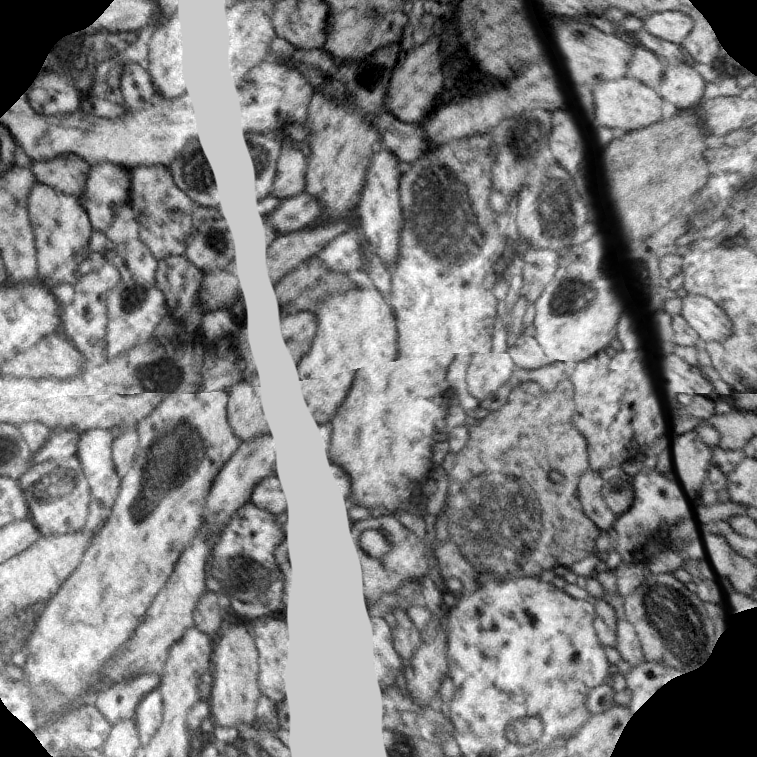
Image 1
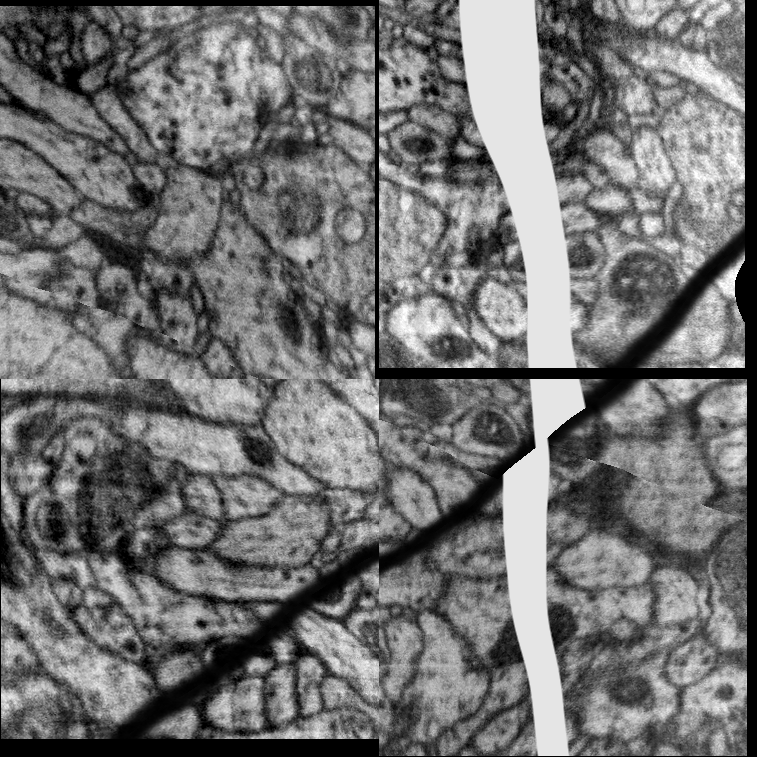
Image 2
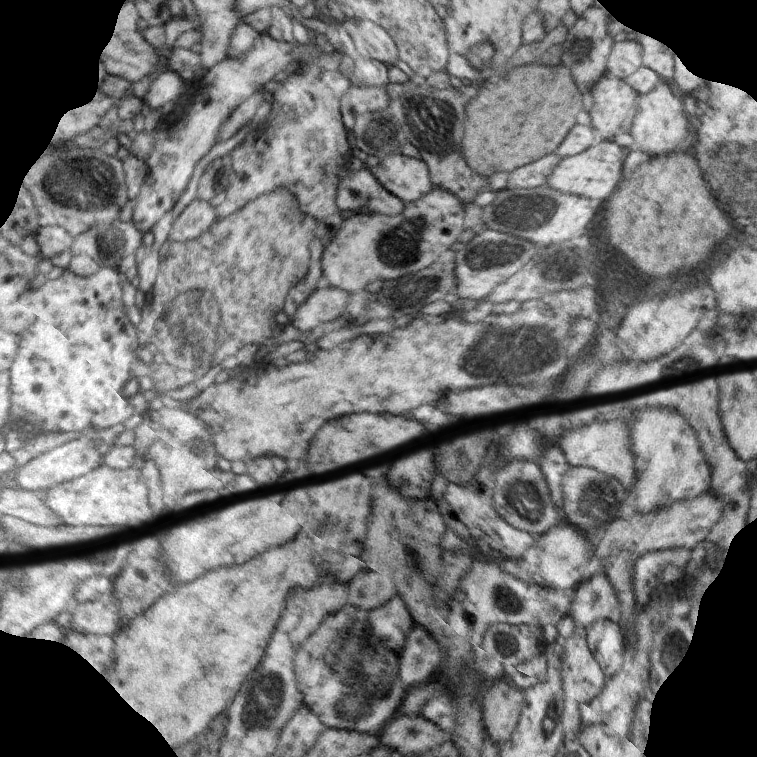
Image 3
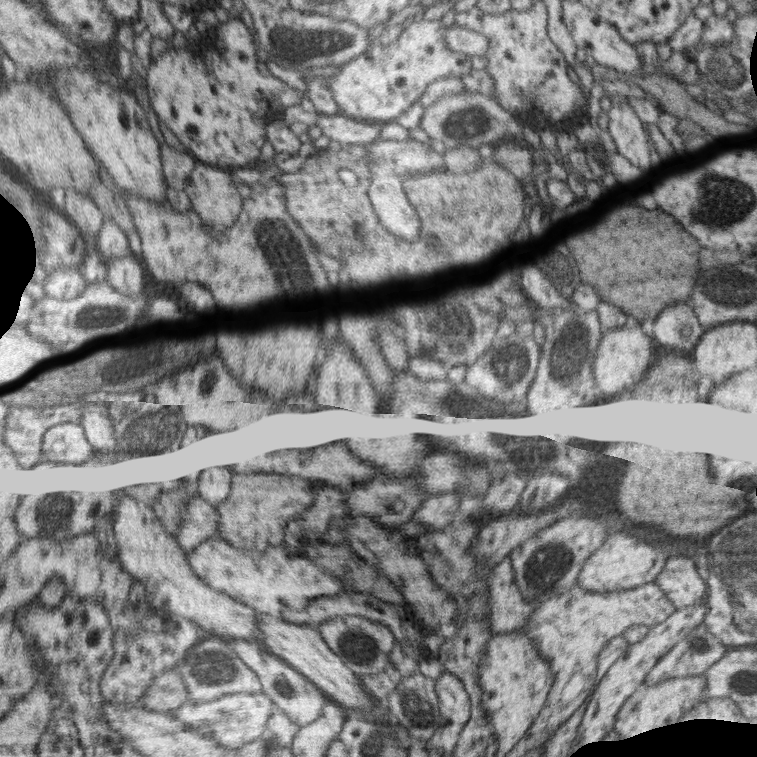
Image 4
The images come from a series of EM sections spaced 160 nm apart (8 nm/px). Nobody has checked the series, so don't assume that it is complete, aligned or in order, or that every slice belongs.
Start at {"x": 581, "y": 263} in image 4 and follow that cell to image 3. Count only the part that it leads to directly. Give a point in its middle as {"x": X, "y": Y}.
{"x": 517, "y": 119}

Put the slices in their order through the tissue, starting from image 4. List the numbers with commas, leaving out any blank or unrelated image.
4, 2, 3, 1

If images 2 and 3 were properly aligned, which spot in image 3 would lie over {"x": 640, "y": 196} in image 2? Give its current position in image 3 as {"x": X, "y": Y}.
{"x": 366, "y": 60}

